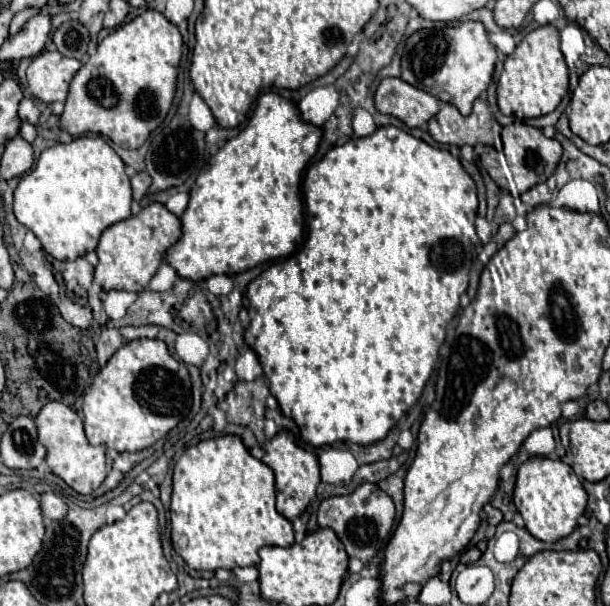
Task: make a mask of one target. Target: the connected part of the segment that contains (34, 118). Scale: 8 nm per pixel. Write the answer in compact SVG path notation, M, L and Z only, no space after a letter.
M26 97L26 99L22 99L22 103L20 103L20 119L22 121L28 121L28 123L32 123L32 125L38 125L38 117L40 117L40 109L36 107L36 103L34 103L34 99L30 99L30 97Z

